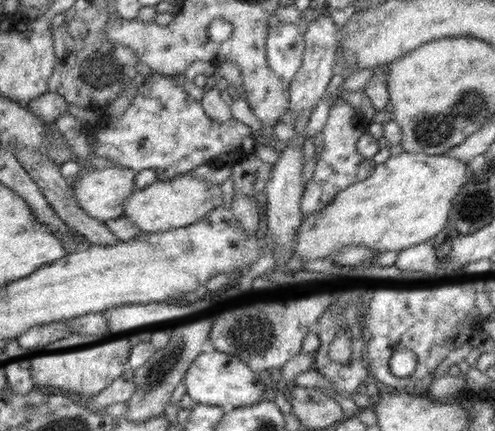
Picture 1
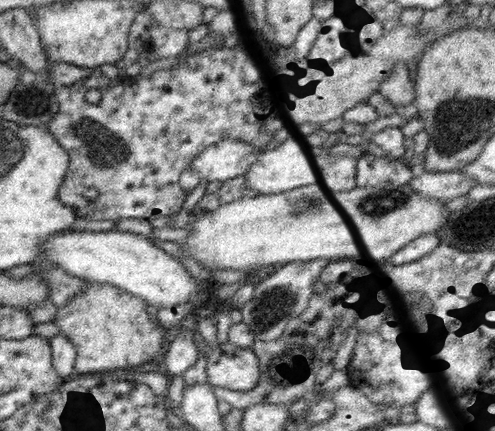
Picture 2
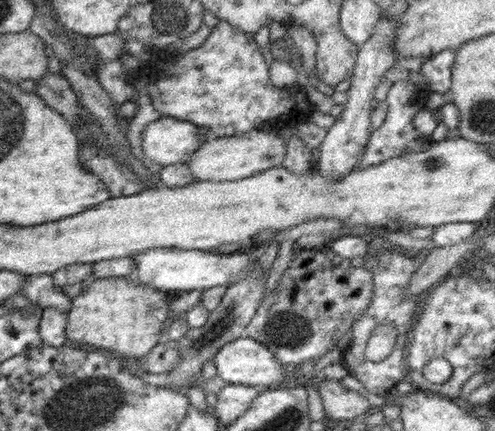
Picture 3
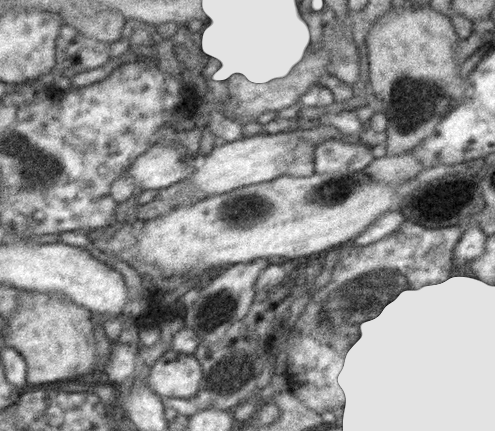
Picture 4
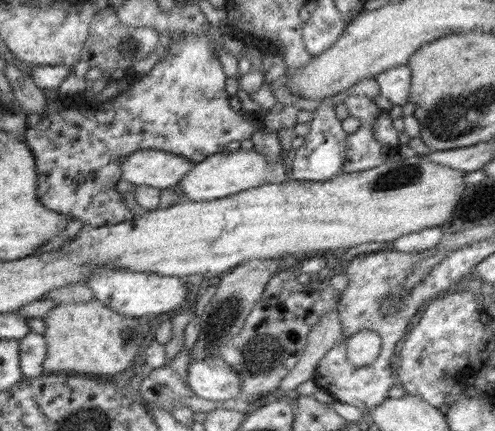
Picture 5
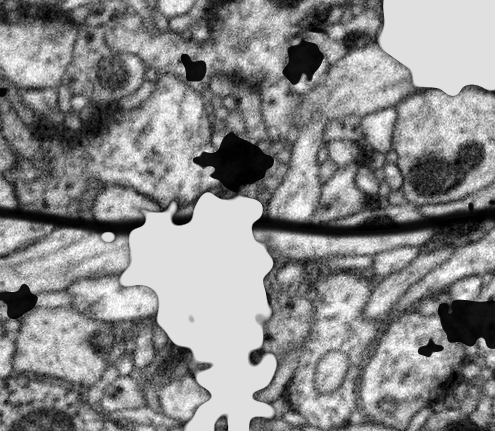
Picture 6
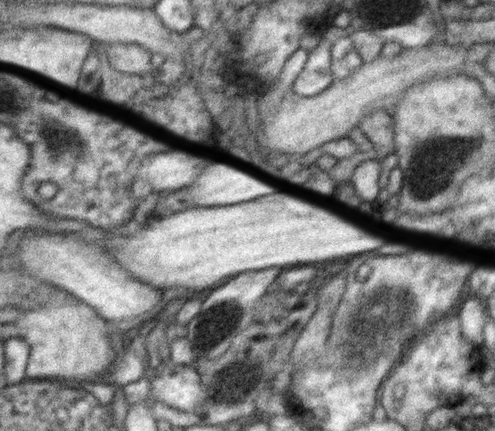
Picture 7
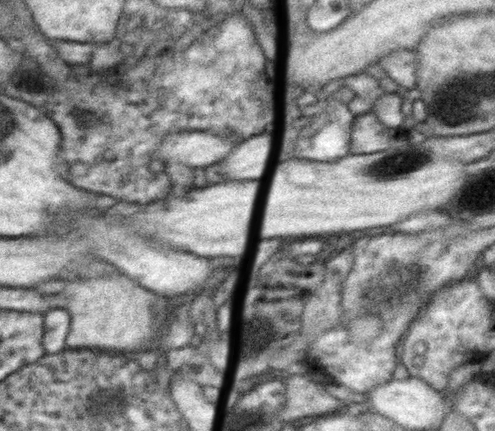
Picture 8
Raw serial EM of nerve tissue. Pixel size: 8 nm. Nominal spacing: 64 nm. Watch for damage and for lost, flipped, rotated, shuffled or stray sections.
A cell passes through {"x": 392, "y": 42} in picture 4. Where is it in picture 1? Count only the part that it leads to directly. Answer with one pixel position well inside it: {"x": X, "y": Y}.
{"x": 442, "y": 92}

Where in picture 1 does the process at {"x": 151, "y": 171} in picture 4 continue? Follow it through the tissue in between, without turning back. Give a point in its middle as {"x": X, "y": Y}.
{"x": 100, "y": 194}

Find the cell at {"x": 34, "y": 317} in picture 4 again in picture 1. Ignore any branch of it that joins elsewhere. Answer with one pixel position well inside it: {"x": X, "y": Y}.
{"x": 81, "y": 358}

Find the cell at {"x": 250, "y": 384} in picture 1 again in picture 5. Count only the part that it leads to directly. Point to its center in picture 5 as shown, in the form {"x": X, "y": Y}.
{"x": 210, "y": 379}

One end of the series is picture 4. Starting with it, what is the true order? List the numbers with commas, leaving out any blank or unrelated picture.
4, 2, 7, 8, 5, 6, 3, 1

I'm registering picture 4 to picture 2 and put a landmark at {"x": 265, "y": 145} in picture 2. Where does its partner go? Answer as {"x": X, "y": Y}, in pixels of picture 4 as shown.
{"x": 196, "y": 152}

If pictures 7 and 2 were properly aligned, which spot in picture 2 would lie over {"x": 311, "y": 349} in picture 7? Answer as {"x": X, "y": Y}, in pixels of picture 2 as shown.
{"x": 373, "y": 326}

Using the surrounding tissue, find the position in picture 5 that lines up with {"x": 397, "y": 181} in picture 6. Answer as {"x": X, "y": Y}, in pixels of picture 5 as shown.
{"x": 419, "y": 130}

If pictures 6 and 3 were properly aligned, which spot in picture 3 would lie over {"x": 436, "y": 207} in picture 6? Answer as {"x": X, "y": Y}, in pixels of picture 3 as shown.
{"x": 489, "y": 144}

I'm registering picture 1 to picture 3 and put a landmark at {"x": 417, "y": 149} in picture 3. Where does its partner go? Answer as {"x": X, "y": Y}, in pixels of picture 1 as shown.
{"x": 361, "y": 176}

